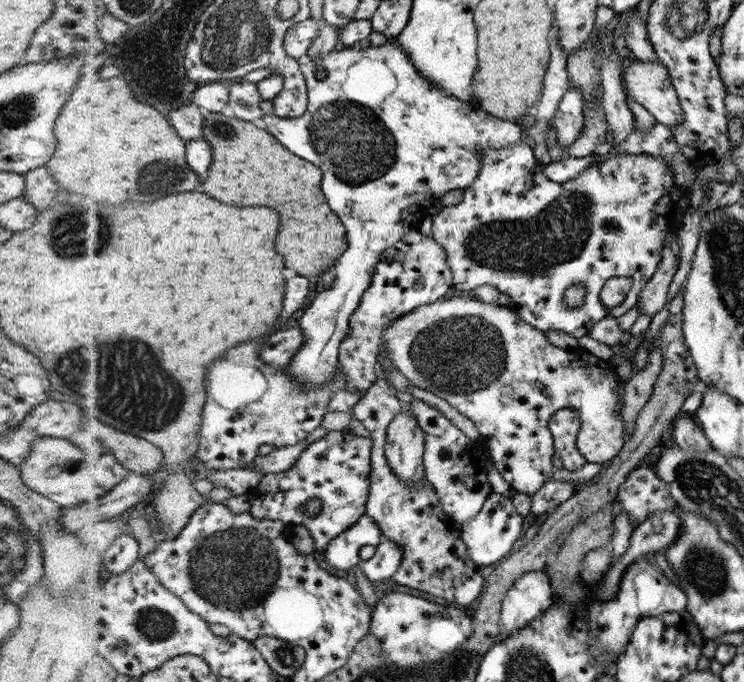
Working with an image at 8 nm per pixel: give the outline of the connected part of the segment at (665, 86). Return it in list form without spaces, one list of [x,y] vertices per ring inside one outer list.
[[[635,61],[625,69],[623,80],[631,98],[646,108],[658,123],[672,129],[685,120],[680,96],[661,62]]]

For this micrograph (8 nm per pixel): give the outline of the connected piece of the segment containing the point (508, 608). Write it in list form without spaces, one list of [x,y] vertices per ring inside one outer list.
[[[545,570],[524,573],[509,588],[501,606],[503,635],[525,628],[552,604],[554,604],[552,582]]]

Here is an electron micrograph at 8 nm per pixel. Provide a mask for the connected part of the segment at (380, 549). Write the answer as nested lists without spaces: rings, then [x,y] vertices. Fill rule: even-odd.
[[[382,539],[375,546],[374,555],[360,564],[362,572],[371,582],[388,580],[401,566],[404,560],[404,546],[393,539]]]

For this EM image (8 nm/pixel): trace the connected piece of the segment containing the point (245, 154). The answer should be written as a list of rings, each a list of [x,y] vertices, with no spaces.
[[[207,113],[204,138],[210,138],[216,156],[212,174],[206,182],[206,192],[214,194],[214,198],[222,202],[230,202],[232,206],[270,206],[280,210],[280,214],[284,216],[282,220],[284,232],[282,238],[278,238],[278,250],[286,254],[288,266],[298,270],[298,274],[324,278],[328,271],[334,269],[334,261],[347,250],[348,240],[344,224],[338,220],[338,216],[328,204],[328,198],[322,192],[324,170],[288,150],[262,123],[248,121],[238,116],[230,118],[222,113]]]

